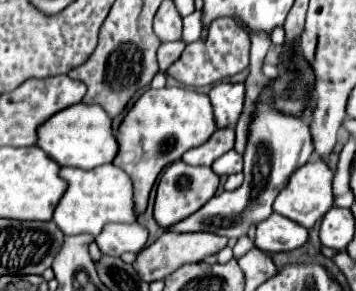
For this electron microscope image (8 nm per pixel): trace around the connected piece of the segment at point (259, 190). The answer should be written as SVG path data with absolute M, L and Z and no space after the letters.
M266 89L260 97L260 103L254 111L252 121L252 135L248 137L248 151L244 153L244 183L236 191L222 191L220 195L214 195L196 215L190 215L184 219L184 223L178 223L176 227L170 227L170 231L188 233L188 231L208 231L234 237L246 235L250 227L260 225L264 219L268 219L274 209L272 203L276 195L284 189L284 183L288 183L288 177L308 163L312 155L312 137L308 129L306 119L292 119L282 113L278 113L270 99L270 89Z

